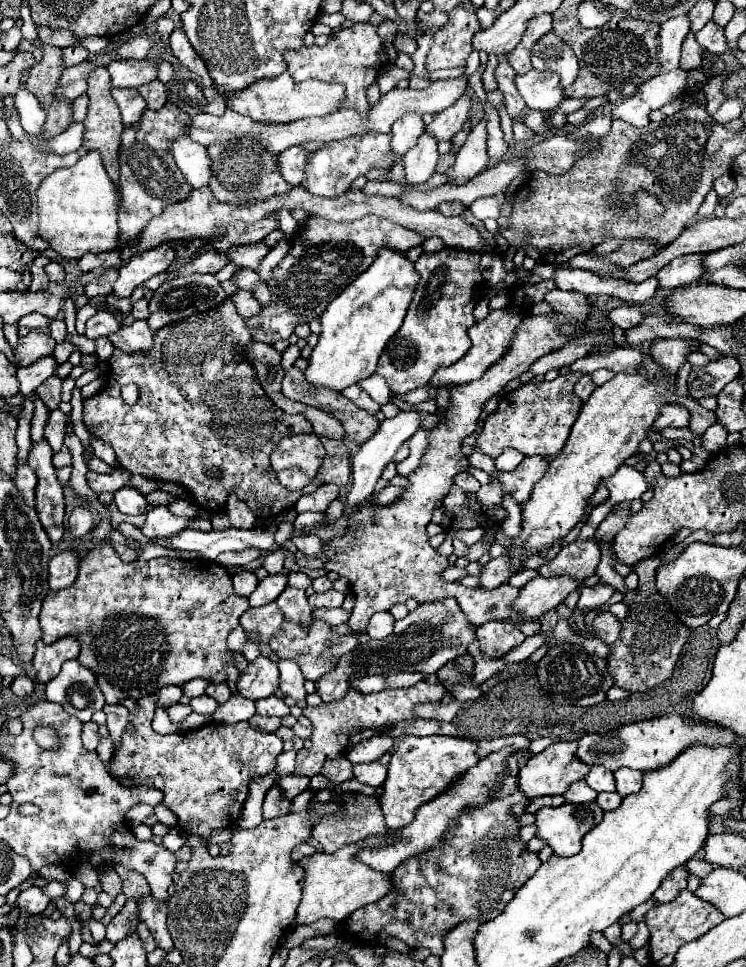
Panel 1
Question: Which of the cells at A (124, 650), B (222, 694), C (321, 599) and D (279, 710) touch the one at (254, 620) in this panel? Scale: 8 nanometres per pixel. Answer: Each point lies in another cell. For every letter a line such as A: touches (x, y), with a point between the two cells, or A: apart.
A: touches (241, 614)
B: apart
C: apart
D: apart

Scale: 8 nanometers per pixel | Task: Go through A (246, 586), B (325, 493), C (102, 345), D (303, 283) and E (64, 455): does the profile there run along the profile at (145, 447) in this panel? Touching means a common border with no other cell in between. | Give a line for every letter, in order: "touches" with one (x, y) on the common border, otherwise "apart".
A: apart
B: touches (327, 483)
C: touches (110, 356)
D: touches (249, 329)
E: apart

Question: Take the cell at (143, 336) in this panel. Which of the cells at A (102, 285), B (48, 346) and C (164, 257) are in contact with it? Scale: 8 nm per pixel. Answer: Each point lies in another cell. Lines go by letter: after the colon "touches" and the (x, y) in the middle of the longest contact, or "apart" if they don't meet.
A: apart
B: apart
C: apart

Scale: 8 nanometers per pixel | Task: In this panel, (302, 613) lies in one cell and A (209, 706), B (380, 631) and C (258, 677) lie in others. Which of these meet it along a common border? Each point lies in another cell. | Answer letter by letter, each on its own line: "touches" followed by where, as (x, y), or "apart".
A: apart
B: apart
C: apart

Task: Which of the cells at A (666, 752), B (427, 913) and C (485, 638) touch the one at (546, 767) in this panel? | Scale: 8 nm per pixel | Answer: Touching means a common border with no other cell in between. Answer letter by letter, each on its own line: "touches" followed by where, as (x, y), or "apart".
A: touches (577, 757)
B: touches (517, 779)
C: apart

